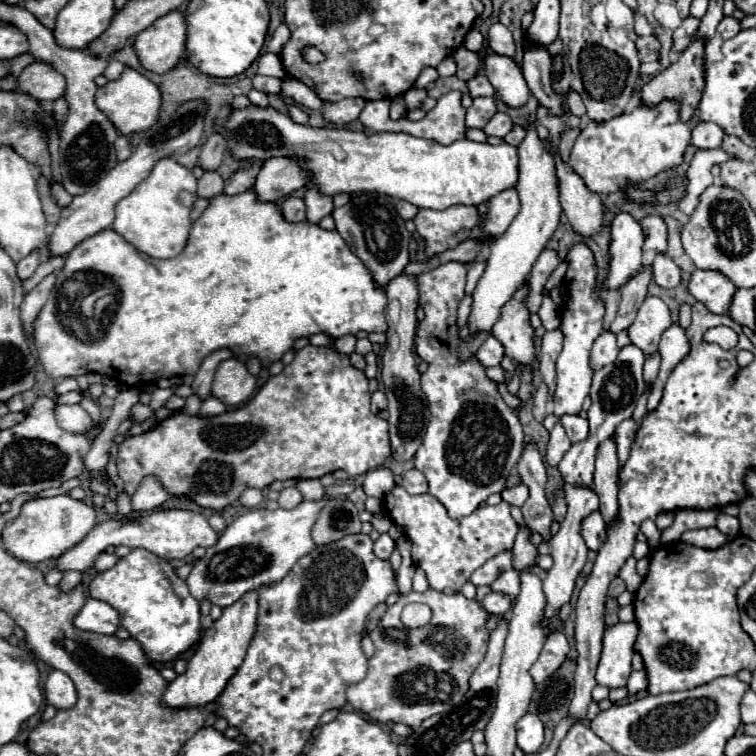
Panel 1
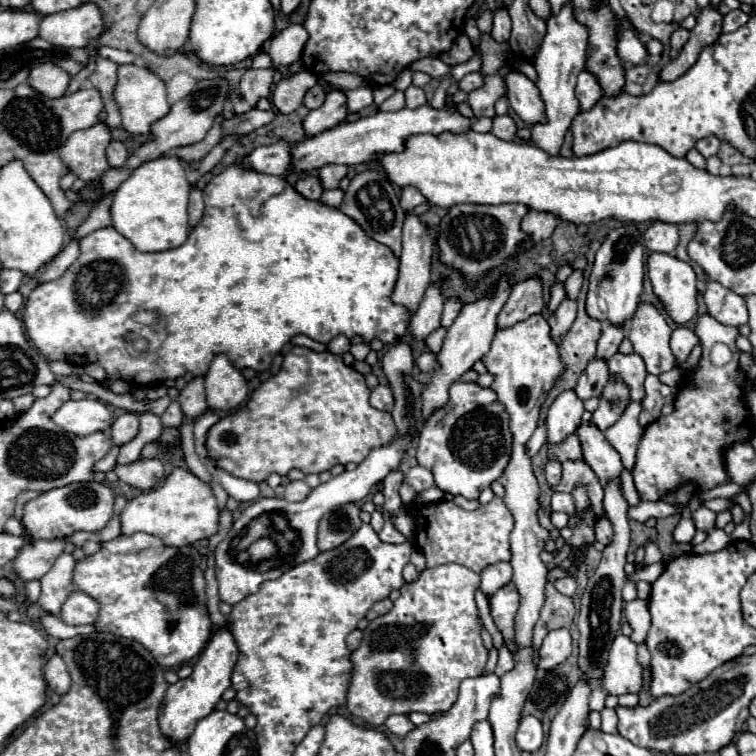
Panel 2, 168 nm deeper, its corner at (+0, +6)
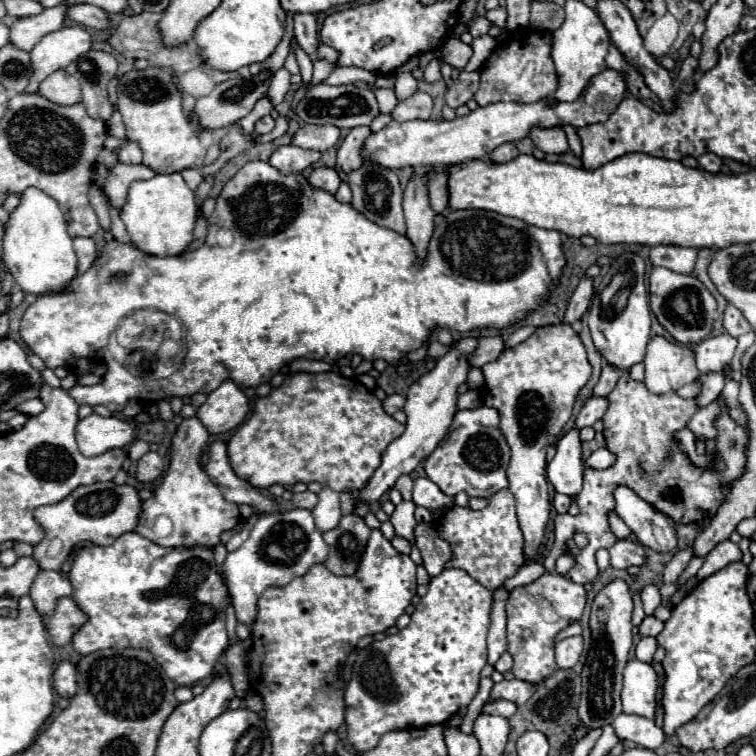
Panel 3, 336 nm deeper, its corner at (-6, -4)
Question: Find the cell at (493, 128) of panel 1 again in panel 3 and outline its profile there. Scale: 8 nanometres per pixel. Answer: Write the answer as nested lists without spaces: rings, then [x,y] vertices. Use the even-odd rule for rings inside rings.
[[[505,142],[505,144],[497,146],[497,148],[489,154],[489,158],[491,158],[491,162],[507,162],[507,160],[513,160],[517,154],[519,154],[517,146],[515,146],[513,142]]]

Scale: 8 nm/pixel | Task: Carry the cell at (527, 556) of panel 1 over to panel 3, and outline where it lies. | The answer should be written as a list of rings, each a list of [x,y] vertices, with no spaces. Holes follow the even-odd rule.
[[[557,324],[541,326],[525,342],[505,350],[497,360],[485,364],[481,370],[487,386],[485,404],[499,412],[499,428],[511,448],[507,480],[517,502],[517,520],[525,540],[523,554],[531,560],[543,544],[551,512],[545,476],[545,450],[559,438],[565,422],[569,420],[575,398],[591,376],[591,364],[587,362],[579,334],[569,324]]]

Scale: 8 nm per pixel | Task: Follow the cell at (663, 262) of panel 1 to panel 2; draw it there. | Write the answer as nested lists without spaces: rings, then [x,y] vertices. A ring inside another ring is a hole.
[[[655,252],[647,260],[647,276],[675,324],[685,324],[697,316],[697,274],[687,262]]]

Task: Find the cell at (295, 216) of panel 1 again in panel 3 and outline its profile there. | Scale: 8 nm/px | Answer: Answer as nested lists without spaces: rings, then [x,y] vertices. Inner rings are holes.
[[[315,168],[309,176],[309,184],[313,188],[327,190],[329,194],[335,194],[341,184],[341,176],[333,168]]]

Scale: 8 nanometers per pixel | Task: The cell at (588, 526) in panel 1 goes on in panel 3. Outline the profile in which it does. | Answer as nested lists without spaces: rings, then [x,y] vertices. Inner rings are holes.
[[[617,540],[611,548],[611,566],[615,568],[629,568],[629,566],[643,566],[645,564],[645,550],[639,544],[629,540]]]

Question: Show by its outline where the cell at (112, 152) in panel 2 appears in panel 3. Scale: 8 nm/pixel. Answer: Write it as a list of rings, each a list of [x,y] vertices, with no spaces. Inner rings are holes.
[[[117,162],[109,170],[109,176],[103,186],[103,192],[109,196],[109,202],[117,204],[117,208],[121,208],[121,204],[125,204],[127,188],[133,180],[143,180],[143,164],[133,166],[133,164]]]

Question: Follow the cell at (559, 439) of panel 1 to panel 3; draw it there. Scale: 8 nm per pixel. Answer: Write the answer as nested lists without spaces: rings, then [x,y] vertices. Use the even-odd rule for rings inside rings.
[[[623,372],[617,386],[609,394],[609,410],[603,416],[603,422],[605,422],[603,432],[607,438],[607,448],[613,454],[617,454],[617,462],[611,468],[604,470],[584,468],[583,488],[575,496],[579,514],[577,516],[561,514],[555,518],[555,544],[543,562],[545,569],[548,572],[555,569],[557,558],[563,554],[563,550],[567,550],[565,542],[573,536],[575,530],[579,530],[579,532],[587,534],[589,542],[581,550],[581,554],[575,556],[577,564],[569,572],[569,576],[577,584],[587,584],[587,582],[595,580],[595,576],[599,574],[599,568],[595,562],[595,552],[599,548],[613,546],[613,542],[617,540],[605,520],[607,512],[615,508],[613,488],[617,484],[625,484],[625,486],[633,488],[645,502],[653,504],[659,512],[673,518],[677,524],[693,524],[703,518],[715,516],[721,500],[729,492],[729,490],[721,488],[721,484],[737,480],[745,470],[745,460],[747,460],[745,446],[749,442],[747,432],[729,418],[723,404],[721,404],[721,408],[723,408],[723,414],[715,422],[717,430],[719,430],[715,462],[713,462],[713,468],[709,466],[709,468],[701,470],[701,468],[693,466],[679,452],[679,448],[673,442],[673,434],[677,430],[685,428],[687,420],[699,410],[695,400],[693,398],[683,400],[675,392],[653,394],[645,388],[643,382],[637,382],[637,380],[629,378],[627,372]]]

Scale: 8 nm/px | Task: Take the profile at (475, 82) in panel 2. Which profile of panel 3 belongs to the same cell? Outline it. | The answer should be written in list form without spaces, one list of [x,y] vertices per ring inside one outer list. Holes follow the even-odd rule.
[[[461,72],[461,76],[455,80],[453,88],[447,90],[447,104],[451,108],[457,108],[461,104],[467,104],[467,100],[471,100],[475,96],[479,88],[479,72]]]

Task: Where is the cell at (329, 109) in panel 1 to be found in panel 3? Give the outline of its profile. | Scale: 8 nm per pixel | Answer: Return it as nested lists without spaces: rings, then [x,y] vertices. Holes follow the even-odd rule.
[[[317,124],[317,126],[303,126],[295,136],[293,136],[293,144],[299,148],[307,148],[307,150],[317,150],[317,152],[325,152],[329,148],[333,148],[339,140],[339,128],[333,124]]]

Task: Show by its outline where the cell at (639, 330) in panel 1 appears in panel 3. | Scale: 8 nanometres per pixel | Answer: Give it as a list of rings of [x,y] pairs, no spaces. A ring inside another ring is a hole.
[[[653,336],[649,340],[643,364],[645,386],[655,394],[675,392],[699,376],[693,352],[669,342],[665,336]]]

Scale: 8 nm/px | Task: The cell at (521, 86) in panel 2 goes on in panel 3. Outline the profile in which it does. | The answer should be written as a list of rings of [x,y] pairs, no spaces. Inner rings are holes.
[[[533,126],[531,132],[529,132],[529,138],[545,154],[549,154],[549,152],[551,154],[563,154],[569,148],[567,146],[567,138],[565,138],[565,132],[559,126],[551,126],[551,128]]]

